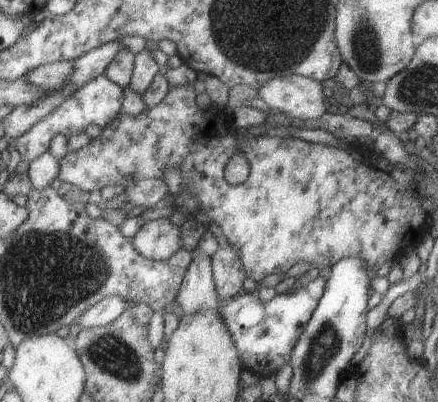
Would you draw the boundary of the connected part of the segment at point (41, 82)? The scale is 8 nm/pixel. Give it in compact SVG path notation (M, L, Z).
M55 61L51 64L41 64L21 76L19 80L27 80L29 84L37 86L39 90L55 90L65 84L65 80L71 76L72 61Z

